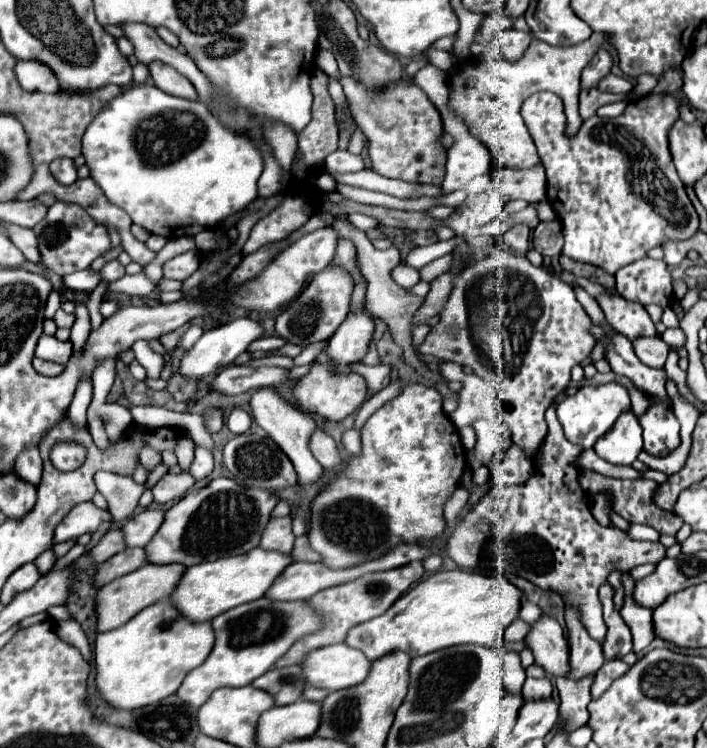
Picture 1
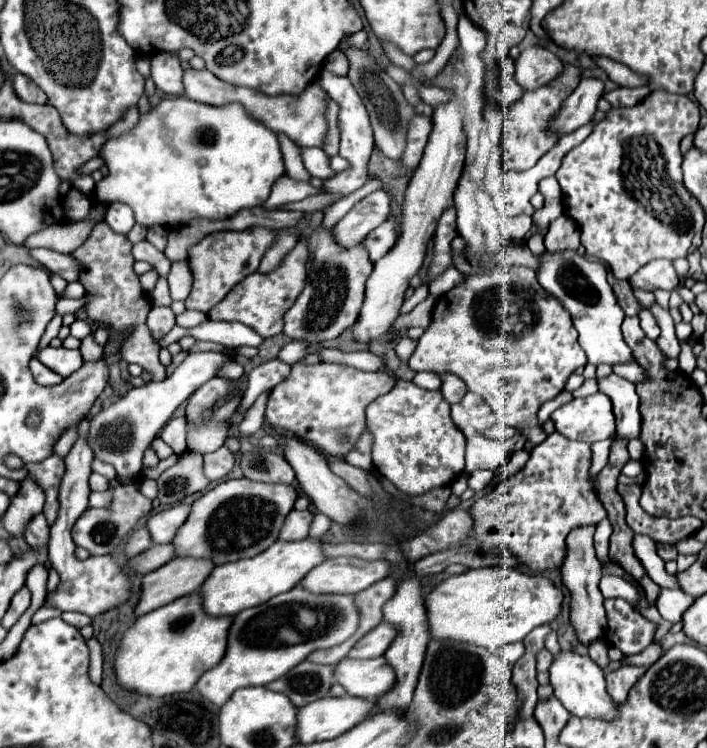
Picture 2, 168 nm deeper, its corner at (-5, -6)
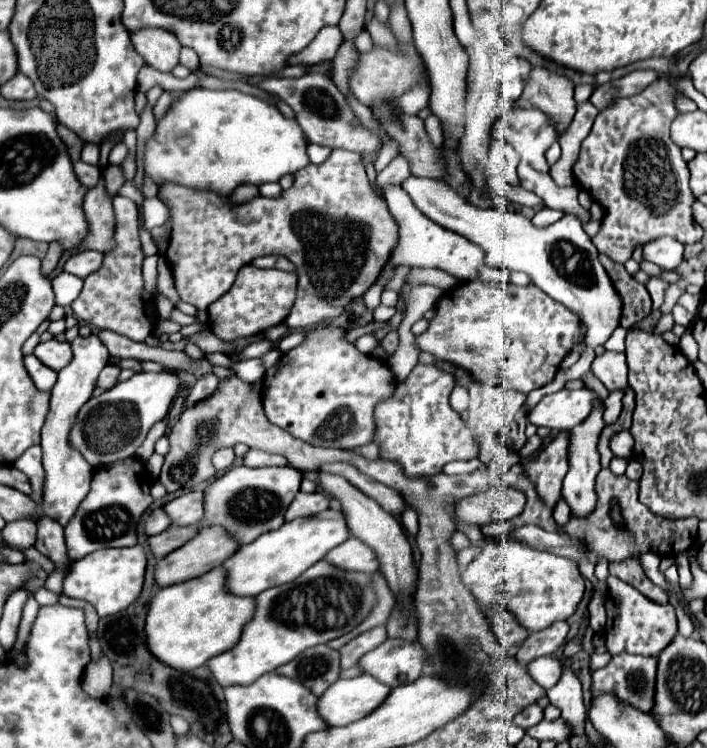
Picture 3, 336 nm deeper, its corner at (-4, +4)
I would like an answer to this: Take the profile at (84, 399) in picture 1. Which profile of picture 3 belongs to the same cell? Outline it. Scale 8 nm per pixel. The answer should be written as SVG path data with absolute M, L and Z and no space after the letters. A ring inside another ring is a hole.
M141 545L125 549L99 549L97 553L89 553L83 559L73 561L73 567L63 581L63 595L83 599L97 609L99 617L109 617L113 613L125 611L139 597L145 565L147 553Z

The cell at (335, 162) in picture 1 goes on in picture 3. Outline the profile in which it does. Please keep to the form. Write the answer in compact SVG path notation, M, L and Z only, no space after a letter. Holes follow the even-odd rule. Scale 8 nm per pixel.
M309 145L307 147L307 155L309 155L309 161L313 163L313 165L319 165L319 163L323 163L329 155L331 155L331 149L329 147L323 147L323 145Z

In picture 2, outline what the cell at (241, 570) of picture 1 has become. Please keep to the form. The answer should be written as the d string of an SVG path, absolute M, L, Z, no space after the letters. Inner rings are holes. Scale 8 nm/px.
M302 539L302 541L276 541L266 551L258 553L250 559L240 559L234 563L224 563L214 567L210 577L198 589L202 595L202 607L210 617L234 617L248 607L258 607L268 599L290 591L296 587L302 577L316 565L324 561L318 539Z

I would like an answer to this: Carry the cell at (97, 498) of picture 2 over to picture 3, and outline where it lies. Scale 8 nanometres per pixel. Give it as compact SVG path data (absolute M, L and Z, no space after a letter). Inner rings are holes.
M97 335L77 337L71 343L71 349L73 349L73 359L59 373L59 379L57 379L53 391L51 391L49 415L47 415L45 425L43 425L43 431L41 431L43 469L45 469L41 511L43 511L43 515L53 517L63 527L69 523L69 519L77 511L79 503L89 493L89 483L91 483L91 477L93 477L93 467L81 457L79 451L71 449L71 445L69 445L69 431L71 431L71 425L75 421L77 411L91 397L91 393L95 389L97 375L101 373L101 369L107 365L107 359L109 359L109 351L99 341Z

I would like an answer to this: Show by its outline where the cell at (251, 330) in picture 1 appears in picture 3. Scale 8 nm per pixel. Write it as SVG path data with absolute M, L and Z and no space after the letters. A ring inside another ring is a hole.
M135 373L131 379L117 383L113 389L91 397L79 409L69 433L69 445L93 467L133 457L147 431L167 415L179 387L181 381L177 373Z

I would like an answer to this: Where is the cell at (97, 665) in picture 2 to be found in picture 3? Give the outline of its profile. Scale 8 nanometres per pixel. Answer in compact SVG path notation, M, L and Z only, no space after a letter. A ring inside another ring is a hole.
M103 655L99 661L91 661L83 673L83 691L93 699L105 699L111 687L111 663Z

